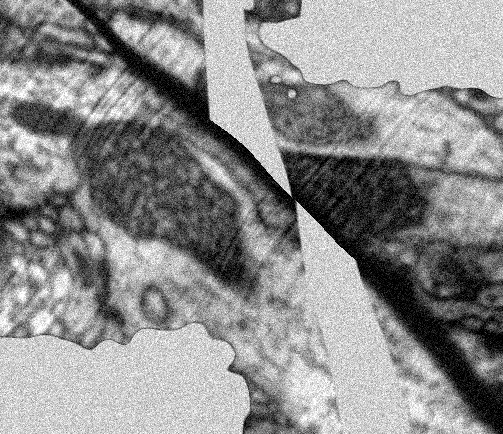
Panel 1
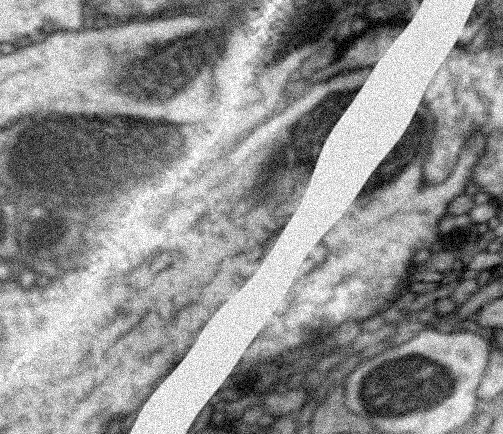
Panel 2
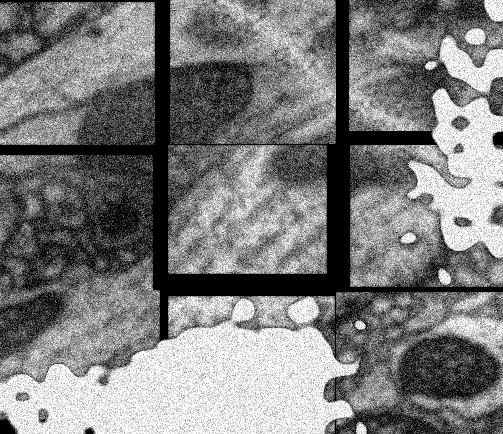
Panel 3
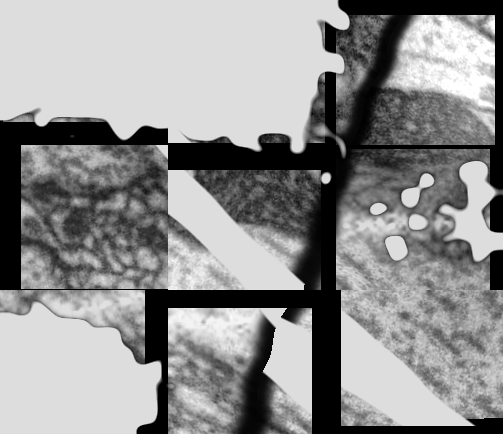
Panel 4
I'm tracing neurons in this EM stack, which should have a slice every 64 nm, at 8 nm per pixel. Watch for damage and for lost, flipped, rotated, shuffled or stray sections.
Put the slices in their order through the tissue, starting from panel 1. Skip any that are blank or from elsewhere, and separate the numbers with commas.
1, 4, 3, 2

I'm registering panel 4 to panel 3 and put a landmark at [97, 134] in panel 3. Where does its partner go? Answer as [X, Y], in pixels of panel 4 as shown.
[474, 138]

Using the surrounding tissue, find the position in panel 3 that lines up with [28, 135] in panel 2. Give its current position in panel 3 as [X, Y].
[106, 106]

